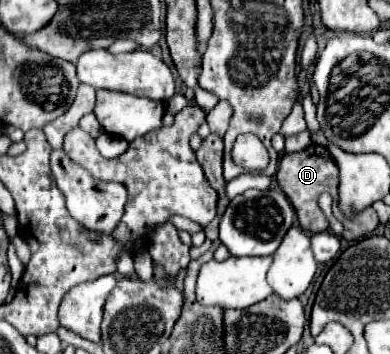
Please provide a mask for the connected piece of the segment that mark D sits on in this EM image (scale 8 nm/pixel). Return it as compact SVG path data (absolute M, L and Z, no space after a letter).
M310 145L308 149L296 153L296 155L282 155L280 167L278 167L278 185L282 183L284 193L288 195L290 203L294 205L298 213L298 221L302 229L308 233L320 233L328 229L328 219L324 217L322 209L318 207L318 195L328 191L336 199L336 185L338 185L338 167L330 159L330 153L326 147L320 145Z

